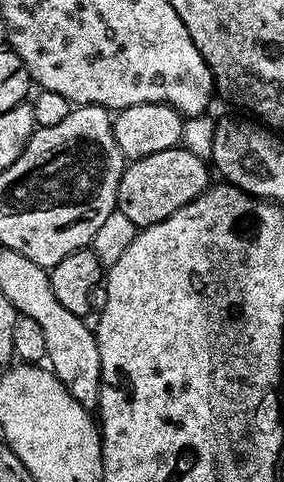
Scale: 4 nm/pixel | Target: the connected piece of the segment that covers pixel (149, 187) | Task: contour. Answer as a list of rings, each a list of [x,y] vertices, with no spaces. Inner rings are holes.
[[[184,147],[158,151],[157,154],[147,155],[138,161],[129,161],[119,179],[118,193],[118,200],[124,203],[120,210],[126,221],[142,230],[175,215],[175,211],[179,211],[210,188],[208,168],[210,166],[206,158],[199,157]],[[125,201],[129,205],[125,205]]]

